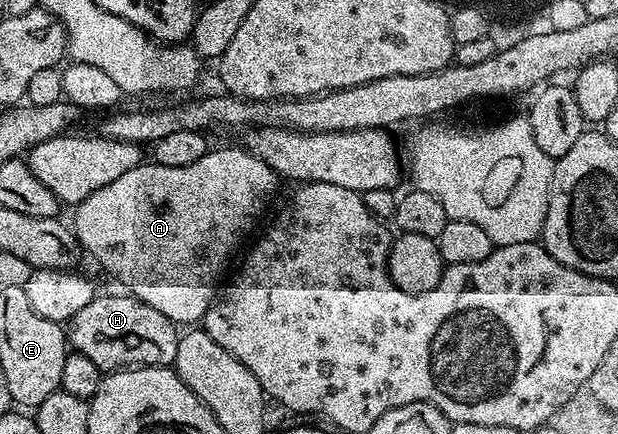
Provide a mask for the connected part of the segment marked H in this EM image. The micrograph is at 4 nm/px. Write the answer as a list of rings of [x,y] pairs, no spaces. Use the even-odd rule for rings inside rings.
[[[120,294],[121,296],[101,296],[94,295],[91,302],[87,302],[87,306],[83,306],[83,310],[79,310],[79,314],[75,314],[73,319],[67,324],[67,344],[72,351],[83,354],[83,358],[91,358],[91,362],[95,362],[95,366],[99,366],[102,373],[108,374],[117,371],[118,368],[163,368],[172,365],[175,358],[175,350],[177,349],[177,337],[179,335],[178,325],[167,319],[163,314],[159,314],[159,310],[155,310],[155,306],[147,306],[147,302],[138,300],[137,297],[128,294]]]

